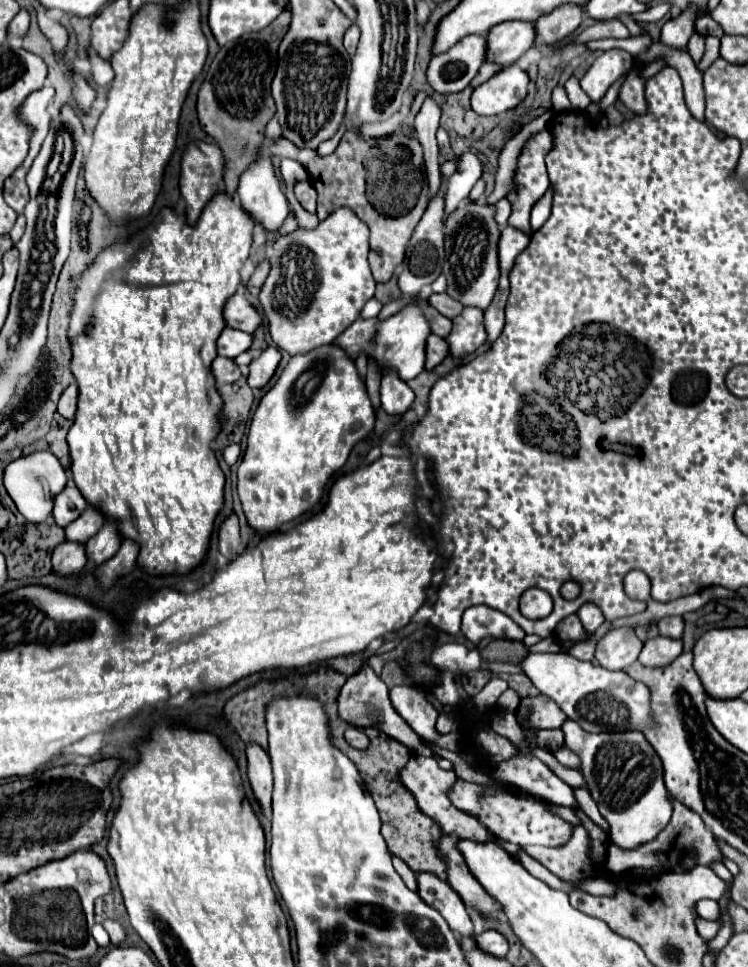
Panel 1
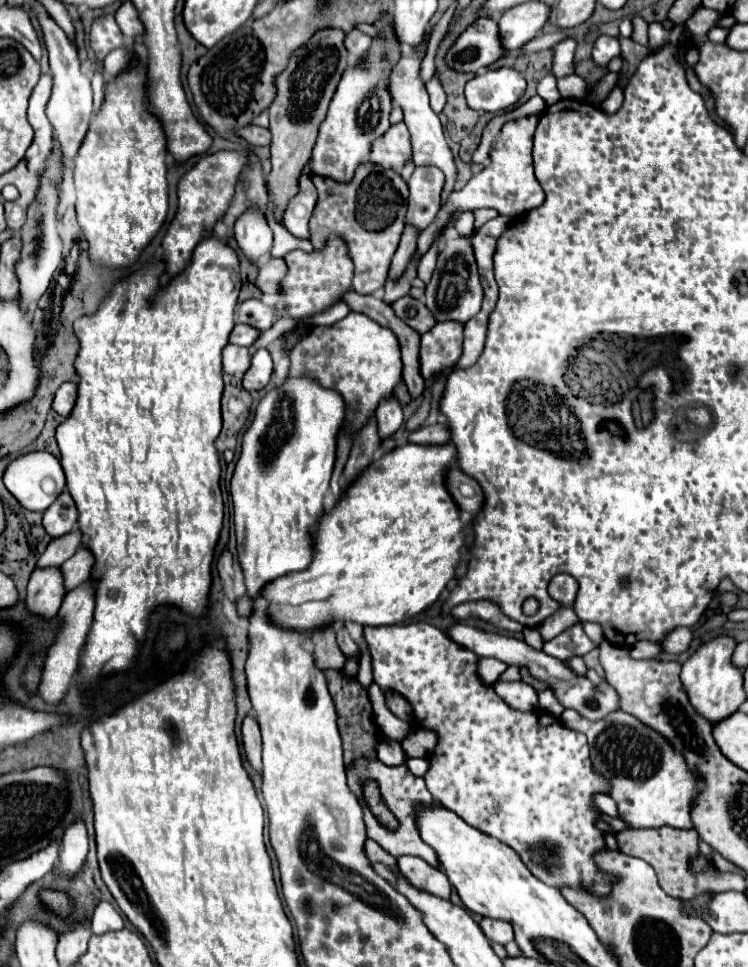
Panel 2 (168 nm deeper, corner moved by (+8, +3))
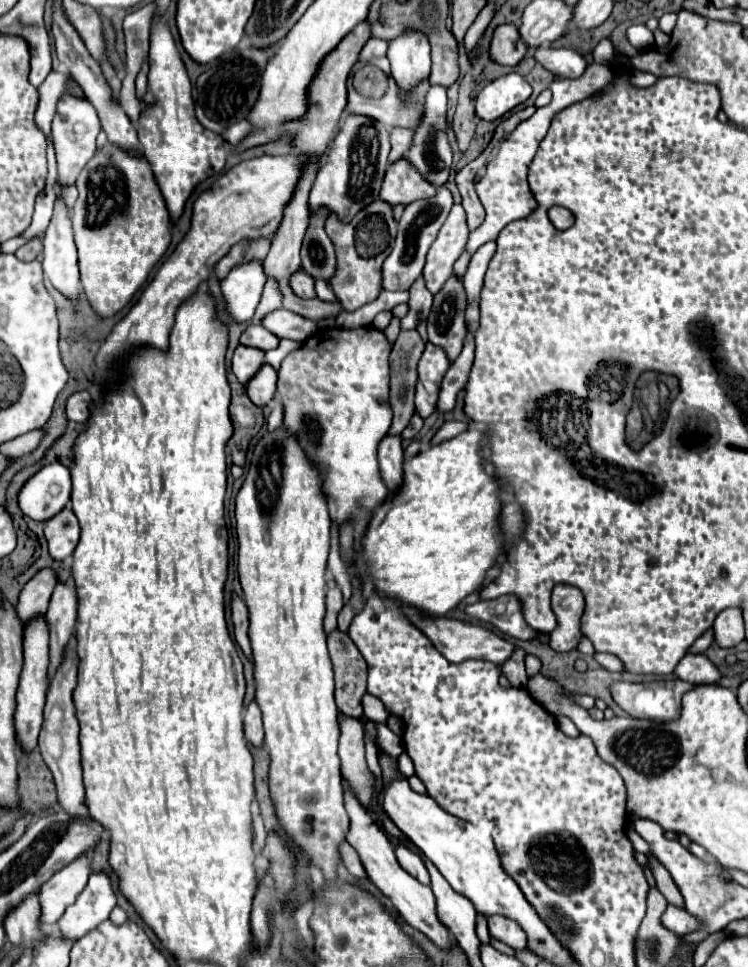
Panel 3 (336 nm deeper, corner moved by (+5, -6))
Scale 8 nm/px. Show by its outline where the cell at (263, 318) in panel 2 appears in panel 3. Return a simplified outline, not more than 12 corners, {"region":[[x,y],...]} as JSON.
{"region":[[289,310],[261,322],[279,338],[305,342],[317,324]]}

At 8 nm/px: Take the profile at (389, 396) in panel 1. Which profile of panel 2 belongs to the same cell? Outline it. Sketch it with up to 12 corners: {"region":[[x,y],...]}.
{"region":[[394,397],[376,409],[380,439],[402,425],[402,407]]}

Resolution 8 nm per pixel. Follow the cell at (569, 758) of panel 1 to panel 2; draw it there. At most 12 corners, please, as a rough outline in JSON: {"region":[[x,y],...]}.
{"region":[[424,621],[364,627],[438,733],[428,791],[540,881],[604,895],[586,737],[510,709]]}

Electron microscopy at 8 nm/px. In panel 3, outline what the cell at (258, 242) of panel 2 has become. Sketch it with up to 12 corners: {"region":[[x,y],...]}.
{"region":[[237,264],[221,282],[233,322],[253,318],[265,280],[263,264]]}

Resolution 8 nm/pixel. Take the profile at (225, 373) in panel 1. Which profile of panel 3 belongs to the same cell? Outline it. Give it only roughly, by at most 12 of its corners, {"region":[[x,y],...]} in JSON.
{"region":[[237,346],[233,374],[249,382],[263,366],[265,352],[251,346]]}

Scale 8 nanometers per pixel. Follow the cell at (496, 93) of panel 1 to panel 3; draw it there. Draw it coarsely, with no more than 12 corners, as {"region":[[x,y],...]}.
{"region":[[515,72],[489,82],[475,100],[483,120],[497,120],[531,96]]}

